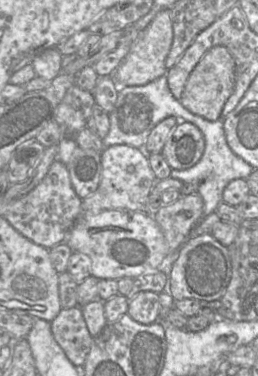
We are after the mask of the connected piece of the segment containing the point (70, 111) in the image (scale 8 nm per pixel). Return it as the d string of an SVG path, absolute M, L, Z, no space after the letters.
M71 86L54 111L54 120L61 127L65 137L75 138L77 133L87 127L87 121L96 102L92 92Z

